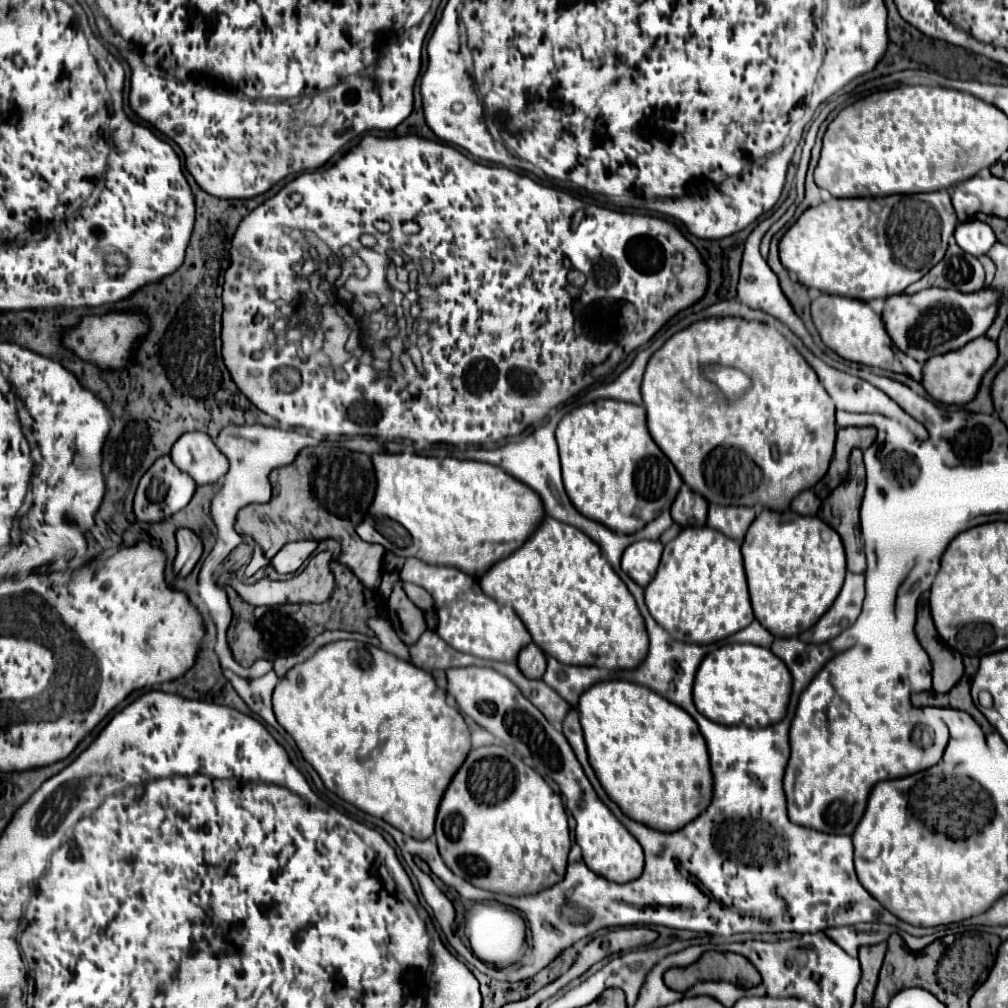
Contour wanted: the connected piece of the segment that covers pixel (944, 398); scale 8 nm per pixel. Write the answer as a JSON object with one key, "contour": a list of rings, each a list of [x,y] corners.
{"contour":[[[986,336],[976,338],[974,342],[968,342],[966,346],[962,346],[962,350],[952,350],[950,354],[940,354],[940,356],[928,358],[922,366],[922,386],[938,402],[966,404],[976,396],[980,380],[982,380],[984,372],[994,364],[996,356],[998,356],[998,348],[996,348],[994,340],[990,340]]]}

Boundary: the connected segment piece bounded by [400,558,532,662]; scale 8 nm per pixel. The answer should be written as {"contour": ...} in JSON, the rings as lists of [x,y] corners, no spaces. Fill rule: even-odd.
{"contour":[[[408,558],[400,578],[404,582],[412,582],[422,586],[434,596],[436,602],[436,614],[440,618],[438,622],[438,636],[444,638],[454,650],[480,656],[484,660],[498,660],[498,662],[516,662],[518,652],[532,642],[526,626],[518,618],[518,614],[496,600],[488,598],[480,586],[478,580],[456,570],[450,566],[430,566],[424,562],[418,562],[416,558]]]}

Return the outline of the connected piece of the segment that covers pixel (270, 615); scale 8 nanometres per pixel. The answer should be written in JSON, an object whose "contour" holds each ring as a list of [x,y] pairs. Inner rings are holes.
{"contour":[[[326,540],[320,544],[320,550],[330,550],[332,552],[332,570],[336,574],[336,590],[332,594],[330,600],[326,600],[324,604],[286,604],[286,606],[268,606],[268,608],[254,608],[250,604],[246,604],[246,610],[234,610],[234,622],[228,628],[228,644],[234,652],[234,658],[242,664],[242,666],[252,666],[256,660],[266,658],[266,660],[276,660],[276,656],[280,656],[280,638],[282,638],[282,658],[290,656],[298,650],[302,650],[304,646],[308,646],[318,634],[326,632],[326,630],[350,630],[356,632],[360,630],[360,634],[368,634],[374,636],[374,632],[368,628],[368,620],[374,616],[380,616],[380,612],[384,610],[384,600],[380,602],[380,592],[376,590],[368,590],[364,588],[364,584],[356,578],[356,574],[352,574],[352,570],[348,566],[342,566],[338,562],[338,554],[340,554],[340,544],[336,540]]]}

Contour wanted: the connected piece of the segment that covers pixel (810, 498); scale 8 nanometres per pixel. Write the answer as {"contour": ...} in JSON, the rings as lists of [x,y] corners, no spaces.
{"contour":[[[804,490],[802,494],[798,494],[794,498],[790,508],[802,516],[816,516],[816,512],[820,508],[820,500],[816,498],[816,494],[812,490]]]}

